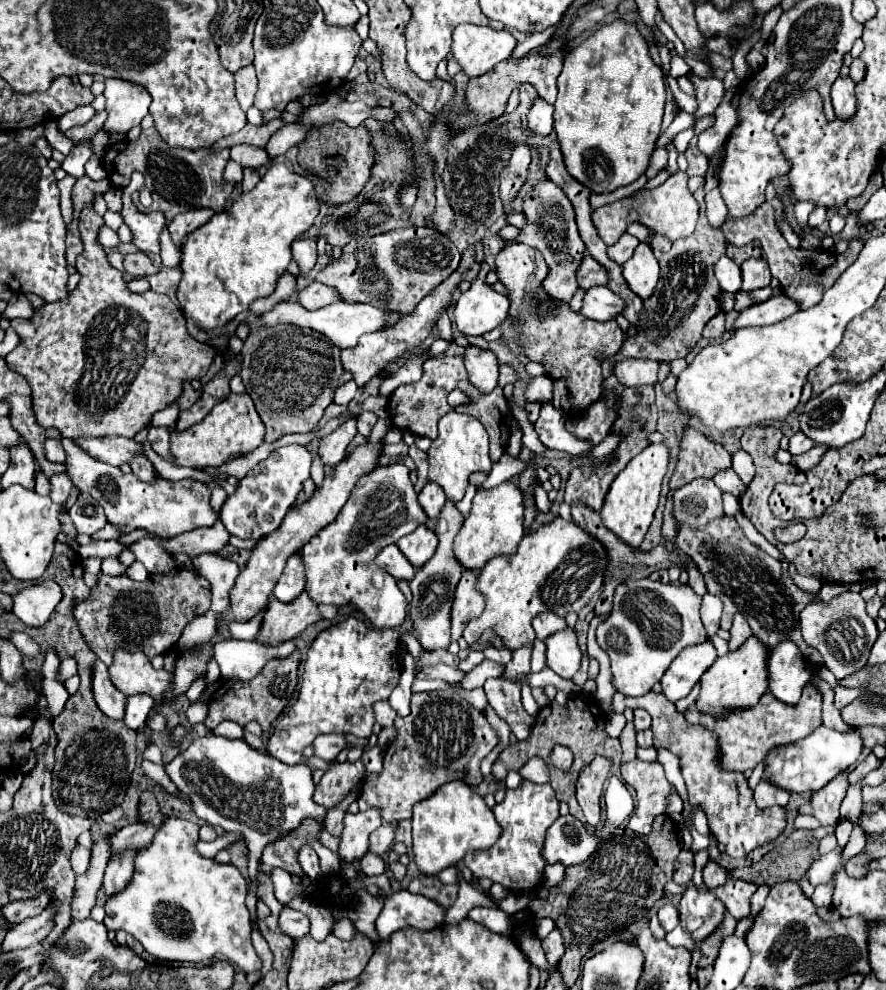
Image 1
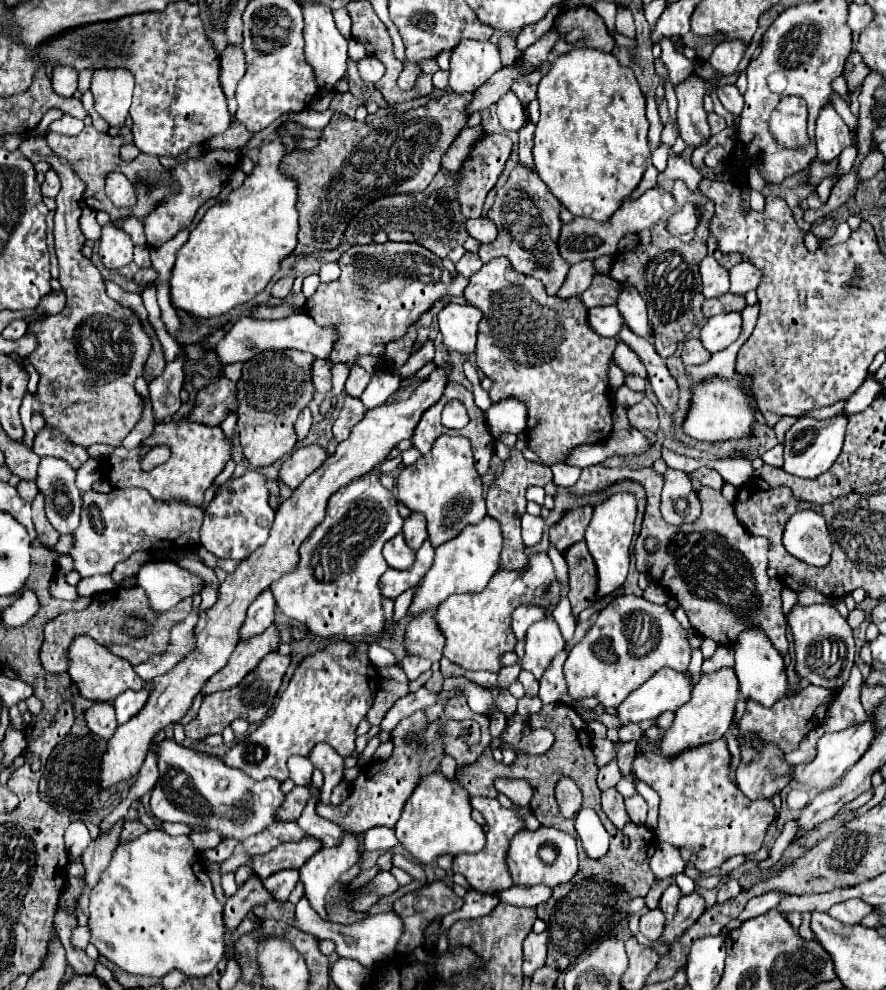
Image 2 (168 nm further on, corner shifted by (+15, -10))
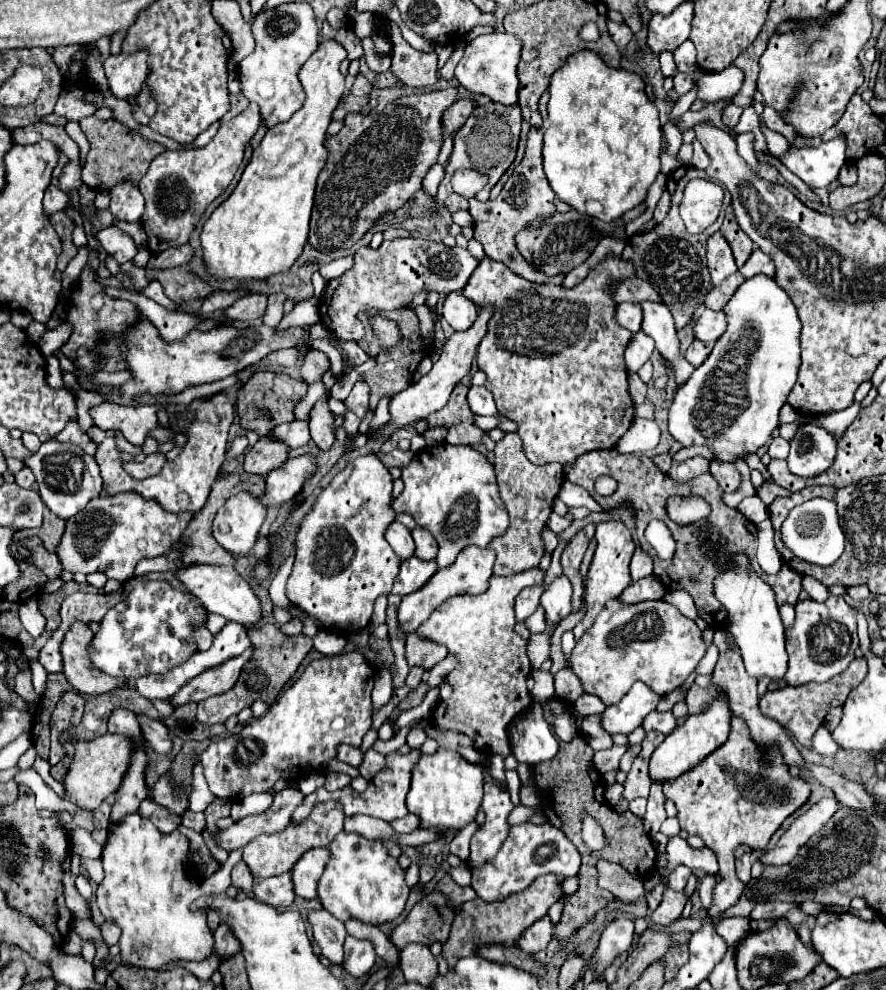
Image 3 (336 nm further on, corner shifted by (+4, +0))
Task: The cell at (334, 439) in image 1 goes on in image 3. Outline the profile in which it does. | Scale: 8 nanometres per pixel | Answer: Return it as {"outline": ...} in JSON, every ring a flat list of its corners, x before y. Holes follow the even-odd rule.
{"outline":[[303,453,295,459,287,459,281,467,267,475,267,493,261,497,265,505,285,503,301,493,307,479,317,471,317,457]]}

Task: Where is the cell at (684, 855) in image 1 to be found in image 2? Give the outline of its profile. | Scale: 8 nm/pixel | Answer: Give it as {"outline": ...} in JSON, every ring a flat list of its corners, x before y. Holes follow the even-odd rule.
{"outline":[[670,877,670,879,660,879,660,881,656,881,656,883,650,887,648,895,644,897,644,899,646,899,646,907,648,907,648,909,658,907,658,899,660,899,662,891,666,889,666,885,670,885,670,881,674,881,674,879,672,879,672,877]]}

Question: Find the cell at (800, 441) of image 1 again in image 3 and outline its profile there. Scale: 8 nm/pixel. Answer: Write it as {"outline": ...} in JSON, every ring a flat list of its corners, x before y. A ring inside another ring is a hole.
{"outline":[[775,437,769,445,769,451,767,451,773,459,787,459,787,453,789,453,789,441,783,439,783,437]]}

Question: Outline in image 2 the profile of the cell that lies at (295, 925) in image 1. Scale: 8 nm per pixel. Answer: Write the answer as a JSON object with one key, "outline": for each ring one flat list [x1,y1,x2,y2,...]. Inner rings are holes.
{"outline":[[304,897,296,905,296,927,302,929,302,931,306,931,306,933,314,933,318,939,330,939,330,941,334,941,338,957,354,959,360,965,368,967,368,969,390,961,394,957,396,943,398,943,398,939,402,935,402,921,400,921,400,917,394,911,380,913,380,915,374,915,374,917,368,915,368,917,364,917,362,921,358,921,354,925,324,923,324,921,320,921,320,917,316,915,316,911,308,905,308,901]]}

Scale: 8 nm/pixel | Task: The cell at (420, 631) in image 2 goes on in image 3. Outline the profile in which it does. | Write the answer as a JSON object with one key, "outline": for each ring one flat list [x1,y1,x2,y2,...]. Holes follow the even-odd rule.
{"outline":[[413,631,407,637,407,661,409,665,423,665,425,669,431,669,433,665,437,665,441,659,445,659,447,649,441,643,423,639,421,635,417,635,417,631]]}

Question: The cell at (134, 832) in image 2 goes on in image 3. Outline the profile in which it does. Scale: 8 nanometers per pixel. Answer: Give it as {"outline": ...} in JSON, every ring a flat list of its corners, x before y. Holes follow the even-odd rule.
{"outline":[[145,799,145,801,141,803,139,815,141,815,143,819,151,821,161,833,171,833,171,831,175,831,177,825,181,823,181,819,179,819,175,813,171,813,169,809,165,809,165,807,161,807,161,805,149,801,149,799]]}

